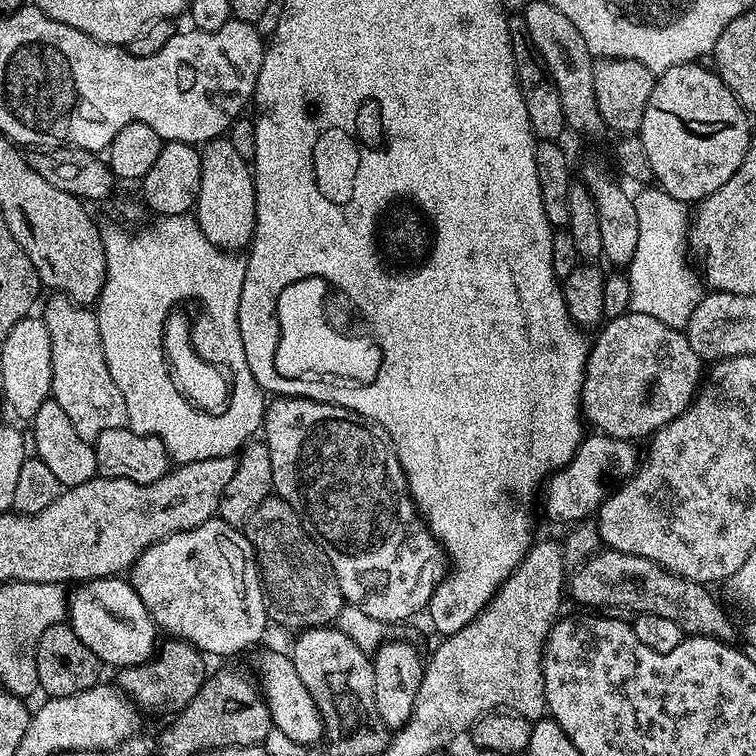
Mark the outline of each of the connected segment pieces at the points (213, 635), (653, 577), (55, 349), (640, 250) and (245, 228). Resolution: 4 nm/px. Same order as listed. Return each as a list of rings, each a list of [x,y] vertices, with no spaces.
[[[219,518],[202,522],[202,526],[194,526],[194,530],[175,532],[162,538],[162,542],[151,544],[132,565],[130,583],[161,633],[168,632],[164,634],[193,644],[209,657],[236,656],[251,644],[258,643],[264,631],[270,628],[270,608],[250,542],[239,527]]]
[[[597,550],[586,560],[579,561],[571,569],[566,592],[588,610],[616,610],[625,608],[631,614],[658,614],[678,622],[689,636],[709,636],[725,642],[735,641],[738,628],[724,614],[719,602],[711,596],[705,585],[682,578],[650,558],[626,554],[615,550]]]
[[[52,294],[49,297],[42,319],[49,328],[53,358],[51,399],[66,410],[66,418],[74,422],[74,430],[78,430],[83,440],[94,442],[106,430],[127,428],[126,398],[122,398],[122,390],[118,390],[114,378],[110,378],[95,311],[75,304],[68,296]]]
[[[644,186],[639,191],[634,196],[638,210],[638,247],[634,249],[634,258],[626,265],[630,288],[628,307],[638,314],[650,314],[650,318],[658,318],[658,322],[666,322],[671,328],[687,329],[694,306],[706,295],[697,269],[688,268],[689,205],[666,194],[659,186]]]
[[[228,138],[209,140],[203,145],[200,157],[202,186],[198,190],[194,209],[196,221],[200,224],[202,234],[206,234],[214,246],[239,253],[251,245],[256,225],[256,181],[253,169],[249,161],[244,160],[238,150],[234,150]]]

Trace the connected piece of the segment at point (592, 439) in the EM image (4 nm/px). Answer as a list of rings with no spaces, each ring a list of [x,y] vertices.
[[[603,434],[585,435],[578,446],[578,450],[574,454],[574,458],[570,458],[568,465],[560,469],[559,472],[553,472],[552,475],[548,477],[546,481],[546,491],[543,493],[543,496],[545,495],[545,514],[552,520],[561,520],[564,524],[569,523],[568,525],[571,525],[573,522],[587,521],[589,517],[599,509],[600,505],[608,499],[610,489],[613,485],[617,482],[627,480],[628,477],[636,473],[638,467],[638,452],[636,456],[636,448],[637,445],[631,440],[619,440],[618,438],[610,438]]]

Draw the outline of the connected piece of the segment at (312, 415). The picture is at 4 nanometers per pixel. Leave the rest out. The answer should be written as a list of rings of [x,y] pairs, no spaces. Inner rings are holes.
[[[278,396],[264,409],[262,439],[270,450],[272,486],[275,495],[286,501],[300,515],[300,521],[304,523],[308,535],[316,541],[318,546],[322,546],[326,558],[330,558],[330,566],[334,566],[334,574],[338,578],[338,586],[342,590],[345,601],[351,607],[362,610],[362,614],[370,614],[370,618],[378,618],[389,626],[395,626],[399,620],[408,620],[411,616],[418,615],[419,612],[421,615],[427,609],[436,587],[444,581],[444,574],[450,565],[448,557],[444,555],[444,547],[432,537],[432,532],[428,529],[424,517],[416,509],[412,495],[408,492],[408,479],[398,462],[398,454],[394,450],[390,434],[386,434],[386,430],[382,430],[380,424],[365,422],[356,413],[337,404],[327,404],[321,400],[307,400],[301,396]]]

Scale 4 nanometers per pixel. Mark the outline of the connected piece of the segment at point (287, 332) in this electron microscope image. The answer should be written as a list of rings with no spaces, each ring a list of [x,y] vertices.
[[[322,278],[290,282],[278,294],[276,313],[280,327],[276,365],[290,380],[339,378],[344,382],[370,384],[378,374],[380,348],[376,337],[358,319],[347,298]]]

